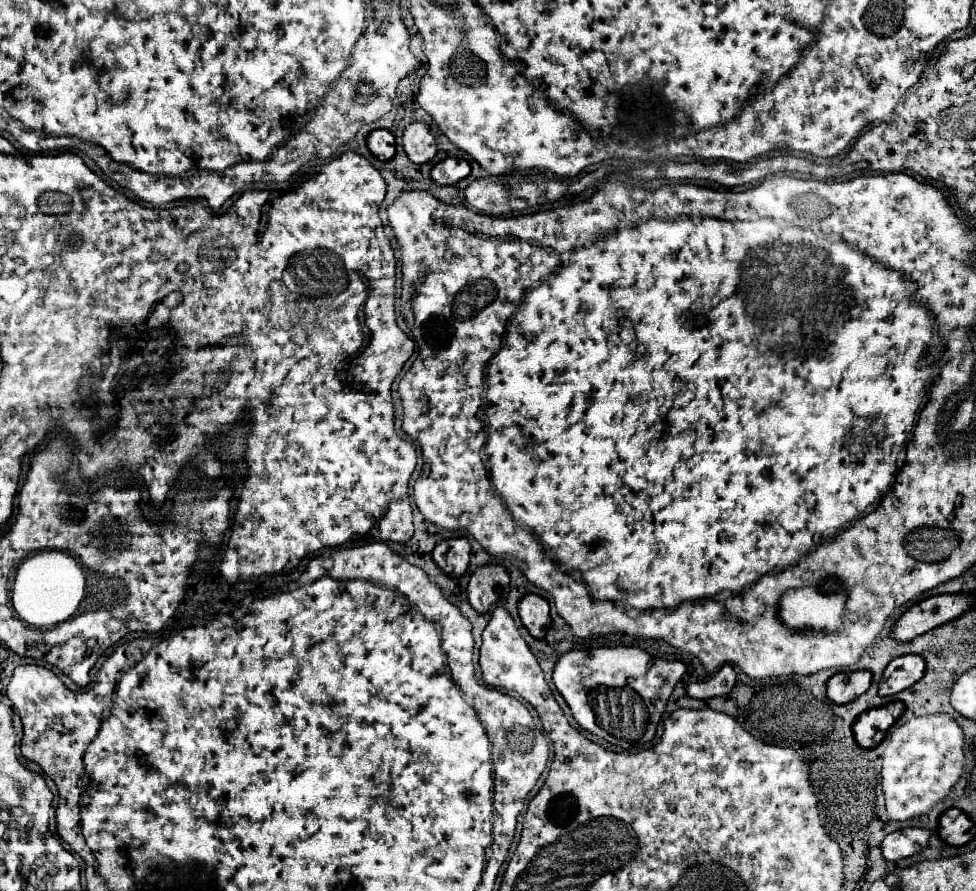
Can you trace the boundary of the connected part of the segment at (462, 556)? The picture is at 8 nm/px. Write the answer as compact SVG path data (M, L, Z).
M449 538L441 540L433 550L433 560L441 570L445 570L449 576L459 578L465 574L469 566L469 540L467 538Z

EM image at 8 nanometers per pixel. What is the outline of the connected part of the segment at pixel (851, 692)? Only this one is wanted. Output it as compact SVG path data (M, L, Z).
M853 670L853 672L839 672L827 682L827 696L837 702L851 702L871 686L871 672L869 670Z

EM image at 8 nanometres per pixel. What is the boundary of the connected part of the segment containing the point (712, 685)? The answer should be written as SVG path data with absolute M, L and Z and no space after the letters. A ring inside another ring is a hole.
M724 665L719 669L715 676L711 676L705 682L693 682L687 686L687 694L691 698L713 698L713 696L721 696L727 694L736 684L736 673L733 666Z

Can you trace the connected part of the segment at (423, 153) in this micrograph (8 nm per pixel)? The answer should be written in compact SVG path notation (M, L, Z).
M413 122L403 130L403 150L415 164L429 162L437 154L435 138L423 122Z

